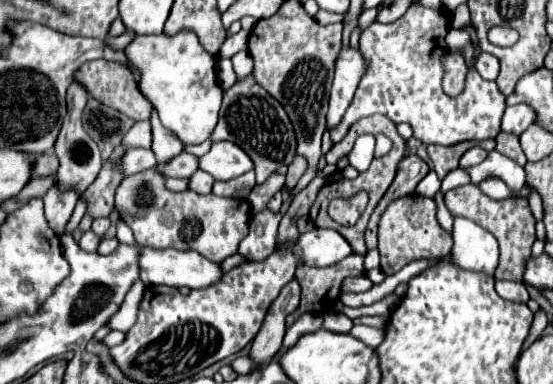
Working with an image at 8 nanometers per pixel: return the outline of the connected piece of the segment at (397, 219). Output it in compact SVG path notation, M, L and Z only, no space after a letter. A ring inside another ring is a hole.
M410 194L394 200L382 214L378 226L378 250L382 256L382 272L386 276L396 274L406 264L422 258L444 258L452 250L452 238L436 222L436 202L434 198Z

